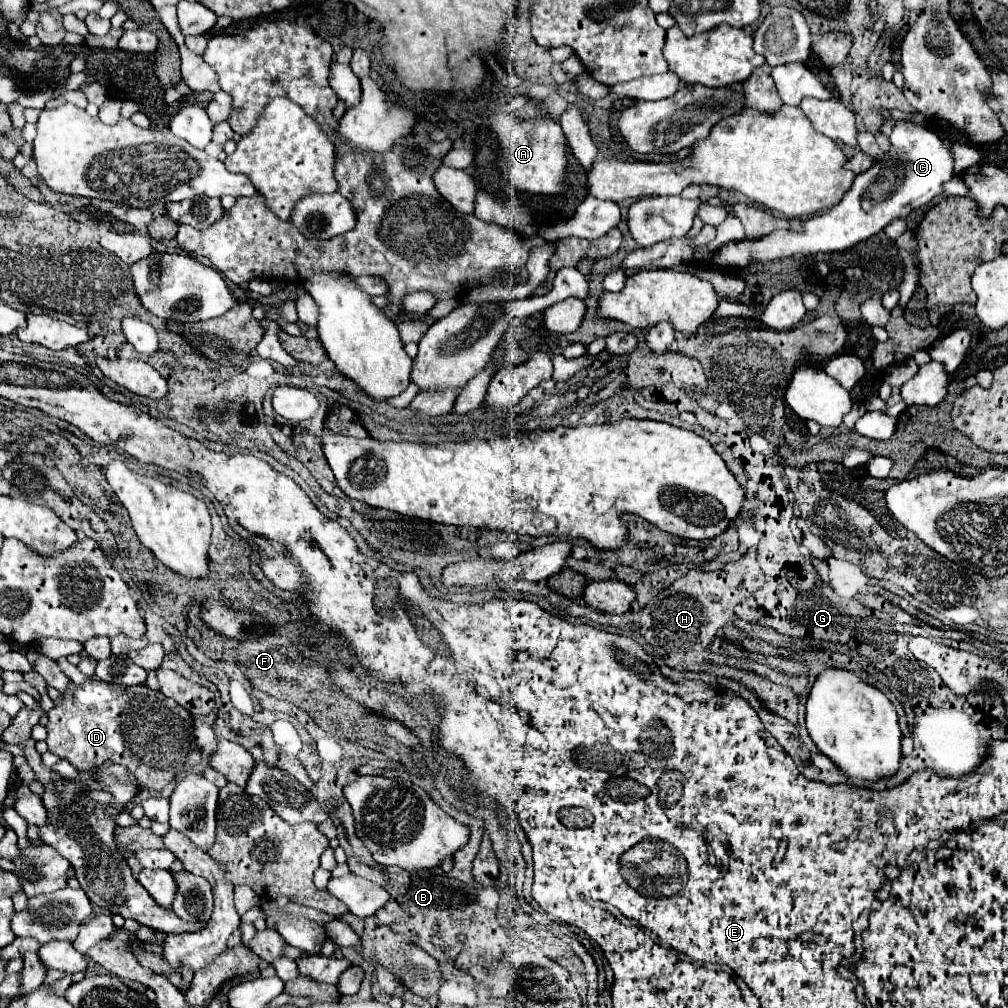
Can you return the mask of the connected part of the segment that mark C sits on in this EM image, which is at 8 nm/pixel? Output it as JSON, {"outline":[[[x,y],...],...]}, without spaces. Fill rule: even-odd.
{"outline":[[[900,120],[894,124],[890,134],[890,150],[884,160],[872,166],[868,172],[856,176],[854,184],[846,192],[846,196],[830,208],[822,216],[812,216],[810,220],[802,222],[802,230],[776,230],[762,240],[742,240],[742,242],[728,242],[716,250],[702,250],[694,258],[696,260],[714,260],[714,264],[724,266],[744,266],[750,260],[776,260],[788,258],[794,254],[818,254],[818,252],[834,252],[834,250],[848,250],[854,244],[878,234],[884,230],[894,218],[908,216],[914,208],[928,204],[934,196],[942,194],[942,184],[952,180],[954,158],[950,148],[942,144],[936,132],[912,124],[910,120]]]}

